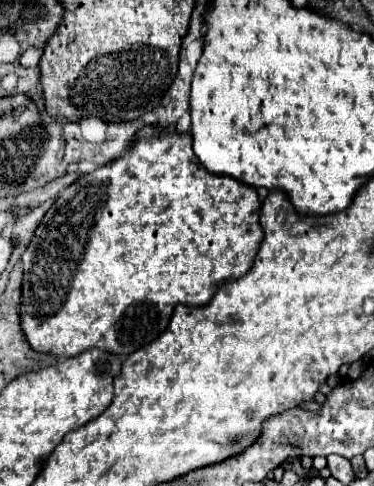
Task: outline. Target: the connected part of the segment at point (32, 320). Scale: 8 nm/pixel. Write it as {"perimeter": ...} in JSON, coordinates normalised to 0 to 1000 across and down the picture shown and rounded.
{"perimeter":[[[393,257],[366,270],[361,290],[345,298],[345,311],[334,311],[318,327],[254,348],[227,364],[211,364],[195,381],[184,381],[174,393],[158,397],[147,422],[115,447],[110,463],[94,475],[94,488],[83,492],[72,516],[56,529],[61,558],[67,558],[61,615],[56,615],[61,685],[72,689],[72,702],[83,706],[83,714],[94,714],[94,722],[147,726],[158,735],[201,735],[233,718],[259,714],[259,718],[302,722],[324,735],[340,735],[372,714],[388,714],[393,706],[420,698],[447,677],[463,636],[473,628],[543,632],[564,619],[591,578],[639,574],[671,553],[676,533],[693,516],[693,504],[703,496],[703,471],[693,463],[698,409],[676,385],[623,364],[553,356],[553,348],[532,335],[532,327],[521,327],[521,315],[505,302],[505,290],[511,290],[505,274],[473,274],[473,270],[425,265],[420,257]]]}

